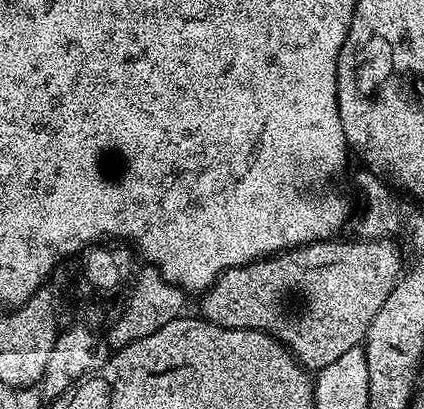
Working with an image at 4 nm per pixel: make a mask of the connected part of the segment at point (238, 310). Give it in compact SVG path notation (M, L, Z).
M344 238L318 240L312 244L301 244L274 256L265 256L252 264L230 268L222 272L214 284L202 293L198 311L202 319L210 324L226 328L248 328L258 332L268 332L279 343L284 344L308 370L318 370L329 366L329 362L341 358L345 350L360 347L367 339L367 331L377 318L377 310L385 306L385 298L395 288L395 283L405 271L403 252L391 238L369 240L355 238L350 244Z

